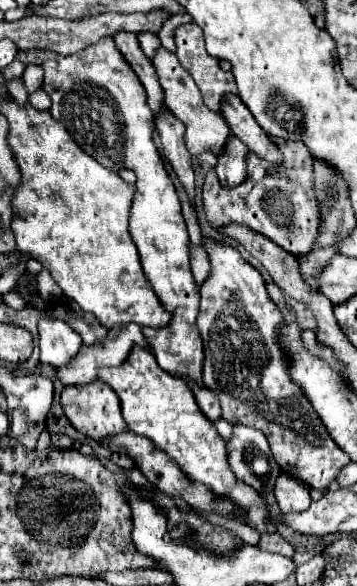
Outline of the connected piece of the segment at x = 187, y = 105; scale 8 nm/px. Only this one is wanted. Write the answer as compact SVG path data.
M166 49L158 51L158 55L152 59L154 67L156 67L156 73L160 77L160 83L162 83L162 89L166 93L166 107L174 113L174 117L178 121L184 123L186 127L186 135L184 135L184 143L190 151L192 157L200 157L202 151L210 151L214 153L216 157L220 157L228 145L228 137L232 135L230 133L230 127L226 123L226 119L222 115L218 115L216 111L210 111L204 103L202 103L202 97L200 97L200 91L194 83L194 79L188 75L188 71L184 67L180 67L178 59L174 53L168 53Z

